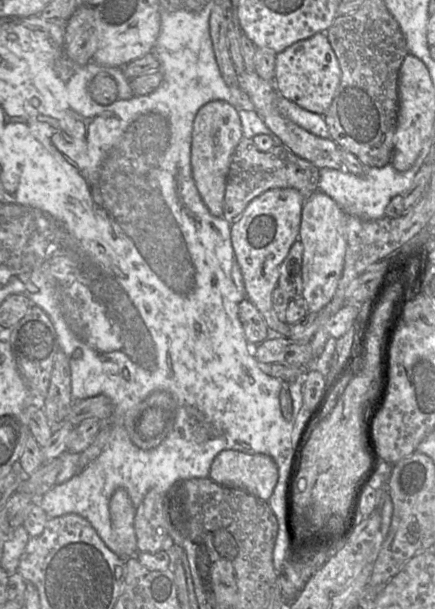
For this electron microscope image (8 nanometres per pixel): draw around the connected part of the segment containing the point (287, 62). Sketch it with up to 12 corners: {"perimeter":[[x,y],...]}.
{"perimeter":[[326,32],[276,55],[280,96],[320,115],[341,67]]}

